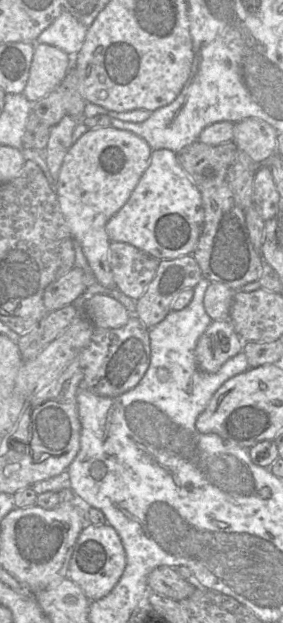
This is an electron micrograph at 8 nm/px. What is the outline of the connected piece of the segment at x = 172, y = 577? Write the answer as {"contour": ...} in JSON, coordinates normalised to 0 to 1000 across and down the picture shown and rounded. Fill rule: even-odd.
{"contour":[[[562,909],[548,912],[519,929],[530,950],[636,965],[671,958],[696,941],[647,928],[615,910]]]}

